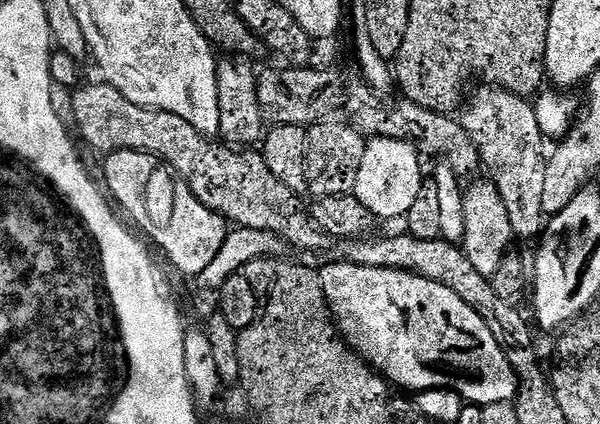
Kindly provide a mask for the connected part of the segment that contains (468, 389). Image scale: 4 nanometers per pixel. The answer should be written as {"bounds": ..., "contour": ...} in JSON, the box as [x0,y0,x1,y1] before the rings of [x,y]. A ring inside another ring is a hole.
{"bounds":[319,262,518,406],"contour":[[[328,262],[325,265],[325,268],[319,269],[320,281],[337,333],[343,336],[348,346],[353,348],[366,363],[372,365],[385,380],[391,382],[395,387],[397,384],[400,388],[413,388],[413,393],[416,394],[429,392],[435,388],[447,388],[449,392],[456,392],[460,395],[461,401],[467,402],[469,405],[483,406],[490,402],[515,401],[518,391],[516,371],[510,366],[510,362],[506,362],[506,354],[502,354],[502,346],[498,346],[498,342],[494,342],[494,334],[490,334],[490,326],[486,326],[486,322],[482,322],[482,318],[478,318],[478,314],[474,314],[474,310],[470,310],[470,306],[466,306],[466,302],[462,302],[462,298],[458,298],[458,294],[454,294],[454,290],[446,290],[446,286],[442,286],[430,278],[422,278],[413,272],[375,268],[374,266],[354,266],[339,262]]]}

